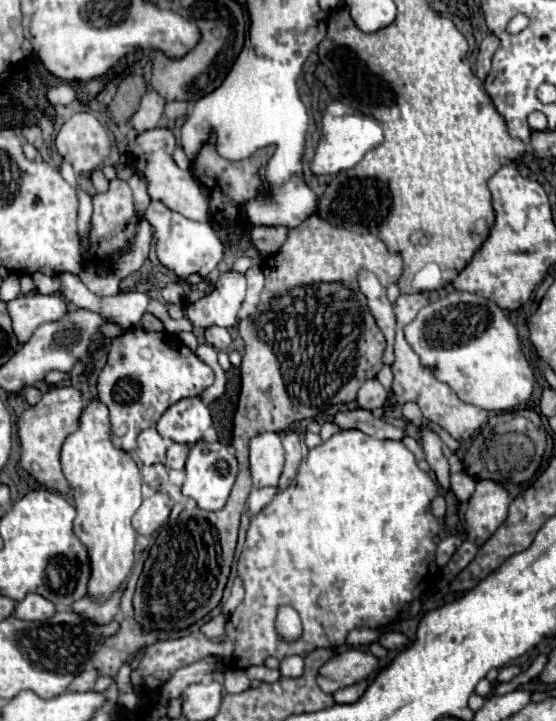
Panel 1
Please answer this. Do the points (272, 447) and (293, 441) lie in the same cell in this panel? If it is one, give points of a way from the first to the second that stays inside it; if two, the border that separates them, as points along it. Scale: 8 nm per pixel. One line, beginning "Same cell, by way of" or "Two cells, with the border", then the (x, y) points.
Two cells, with the border (277, 487), (277, 484), (279, 483), (285, 465), (285, 449), (282, 445), (281, 434)

